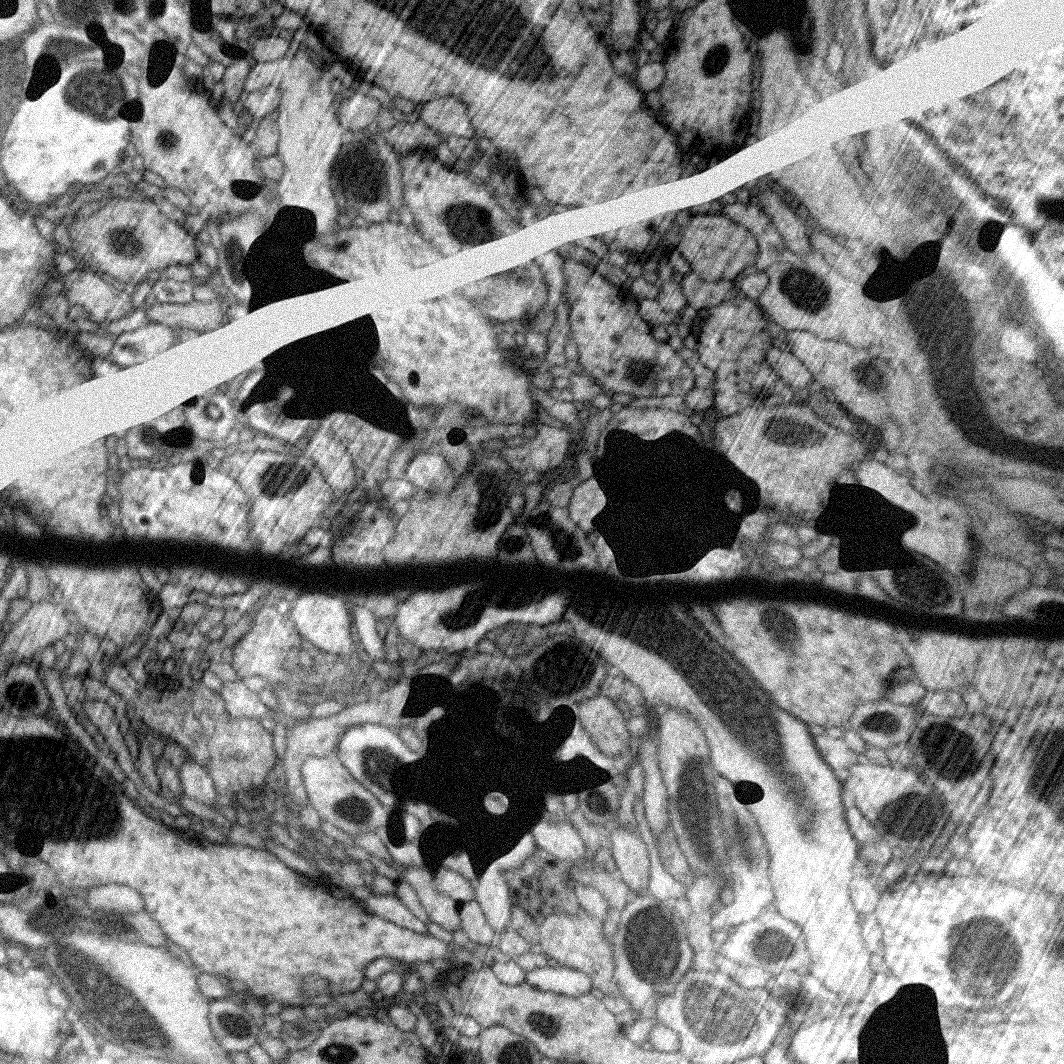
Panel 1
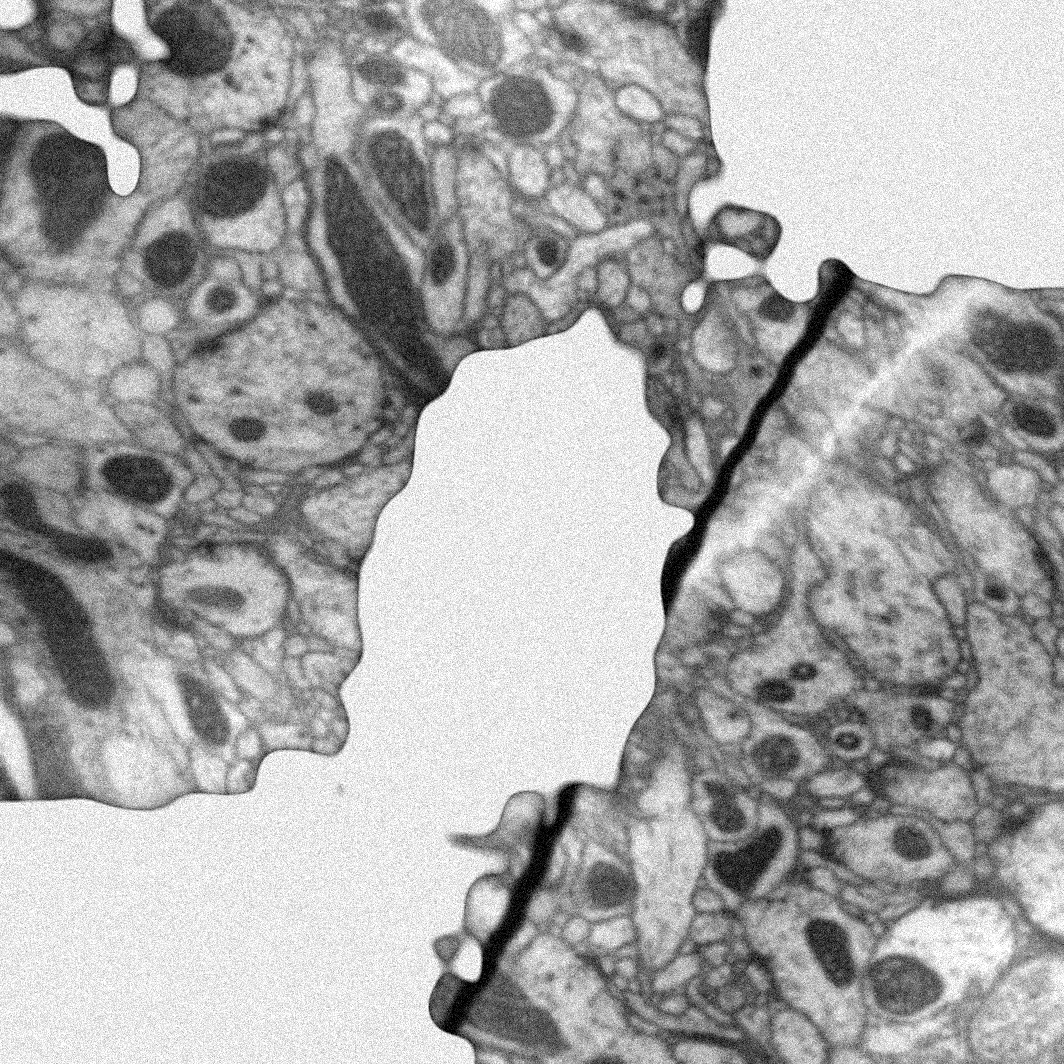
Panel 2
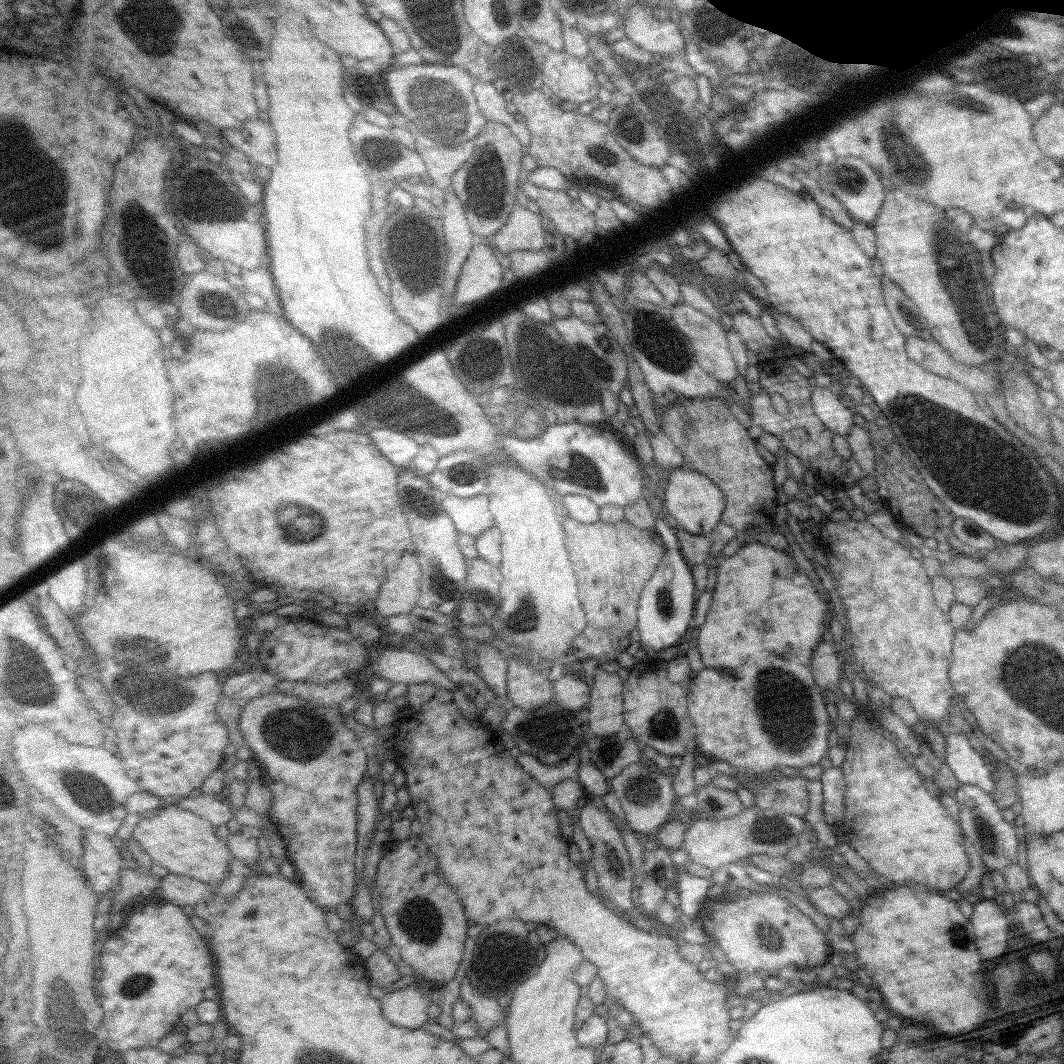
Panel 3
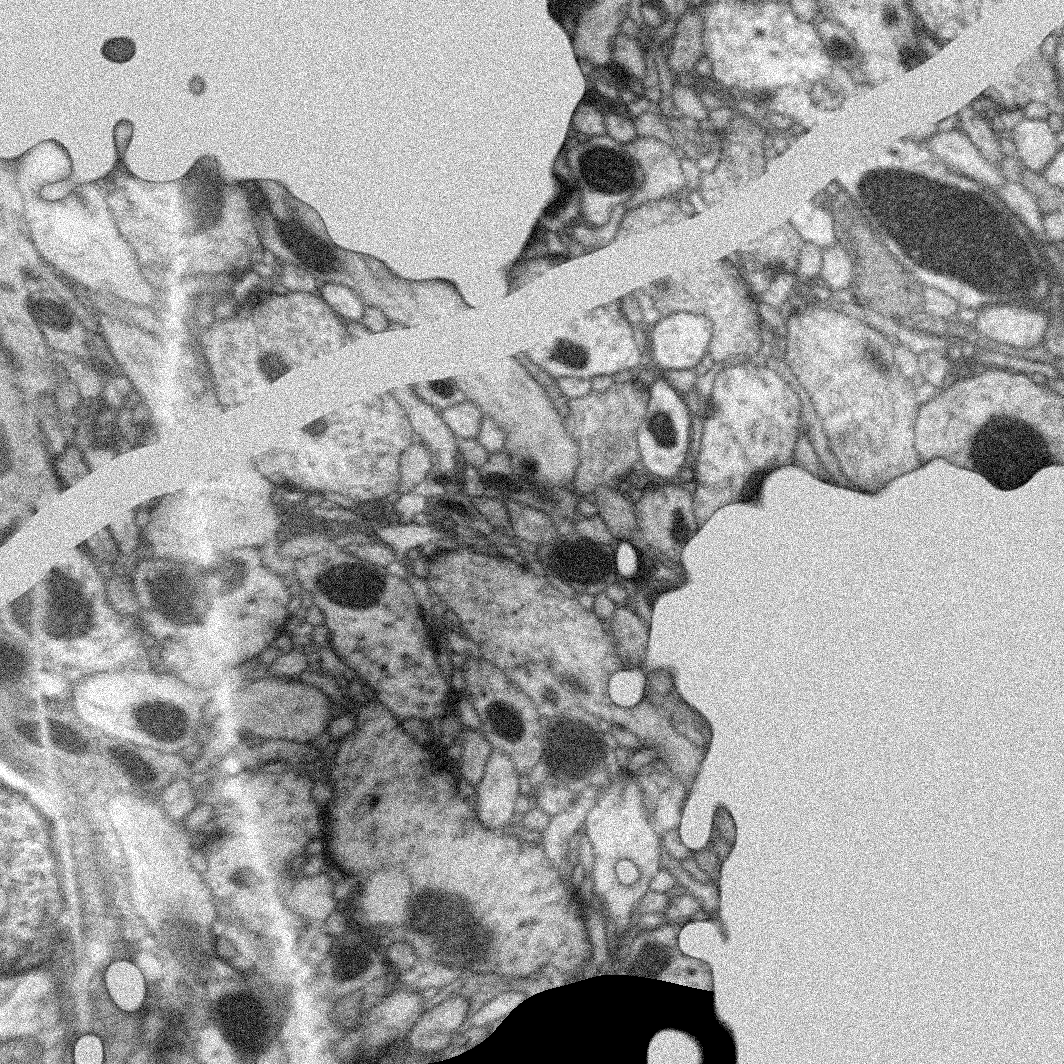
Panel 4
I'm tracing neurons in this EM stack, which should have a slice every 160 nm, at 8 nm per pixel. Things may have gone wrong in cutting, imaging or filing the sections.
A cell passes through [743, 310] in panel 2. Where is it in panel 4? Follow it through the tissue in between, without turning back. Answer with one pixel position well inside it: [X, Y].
[665, 179]

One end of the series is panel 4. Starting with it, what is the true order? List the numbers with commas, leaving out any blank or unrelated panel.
4, 3, 1, 2

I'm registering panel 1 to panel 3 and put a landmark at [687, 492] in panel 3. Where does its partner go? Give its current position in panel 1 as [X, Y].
[322, 623]

